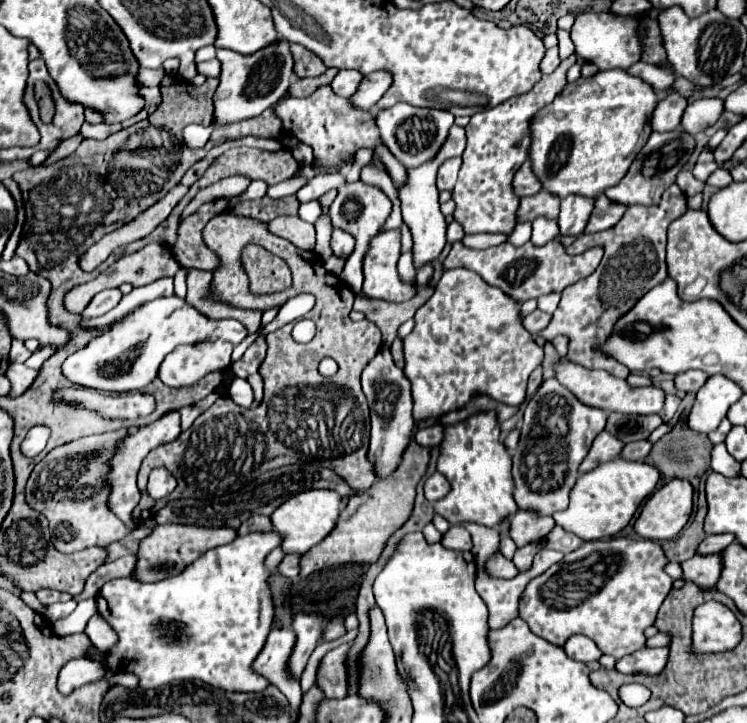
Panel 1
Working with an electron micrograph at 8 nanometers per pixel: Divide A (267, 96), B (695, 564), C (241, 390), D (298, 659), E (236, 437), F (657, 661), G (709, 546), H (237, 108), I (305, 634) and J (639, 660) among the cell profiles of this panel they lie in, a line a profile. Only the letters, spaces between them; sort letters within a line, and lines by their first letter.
A H
B
C
D I
E
F J
G

